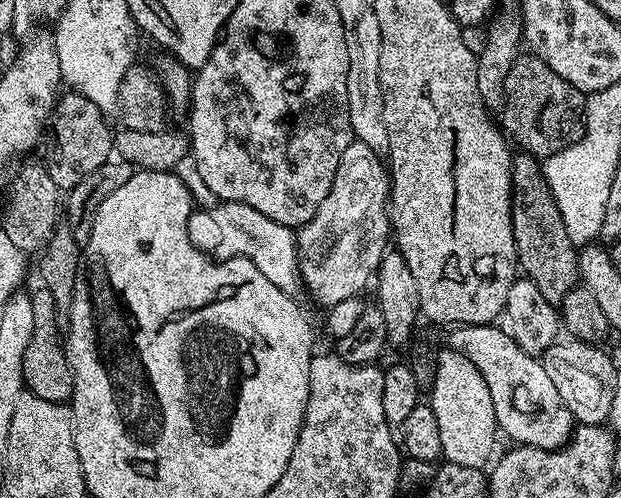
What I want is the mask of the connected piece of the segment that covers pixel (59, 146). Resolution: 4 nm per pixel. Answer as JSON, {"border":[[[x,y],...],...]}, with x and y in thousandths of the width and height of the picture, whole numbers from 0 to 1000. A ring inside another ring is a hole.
{"border":[[[114,181],[95,189],[93,201],[87,207],[87,217],[81,221],[77,241],[81,297],[74,303],[74,319],[71,317],[71,333],[77,355],[84,355],[84,363],[93,376],[95,386],[113,386],[118,376],[129,371],[129,363],[135,363],[135,355],[142,355],[142,347],[150,347],[155,339],[161,339],[161,331],[167,331],[180,317],[184,283],[180,261],[177,263],[177,255],[171,247],[176,247],[172,233],[166,231],[161,219],[155,219],[150,203],[142,203],[142,195],[124,191],[121,183]]]}

